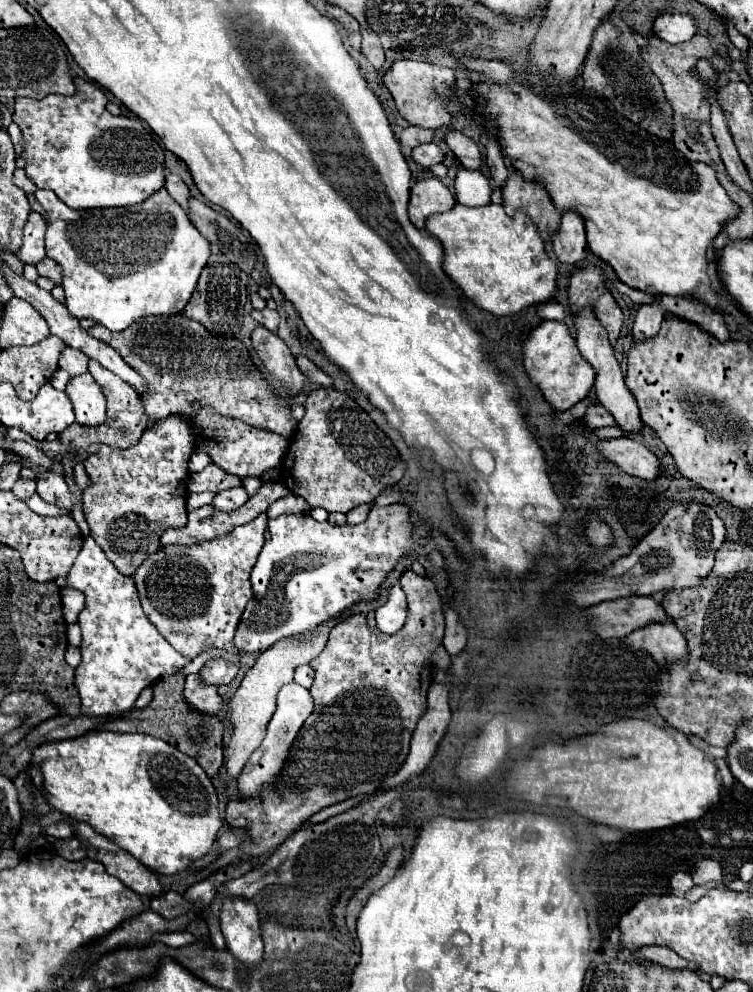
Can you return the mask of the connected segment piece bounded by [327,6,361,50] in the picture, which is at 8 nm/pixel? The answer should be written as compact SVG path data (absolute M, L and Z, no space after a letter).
M327 6L327 12L347 30L349 40L351 40L351 46L355 50L359 50L361 48L361 26L359 26L359 22L353 16L349 16L345 10L337 8L337 6Z

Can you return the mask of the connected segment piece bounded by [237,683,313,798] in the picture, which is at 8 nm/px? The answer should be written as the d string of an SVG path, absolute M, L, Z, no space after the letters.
M290 683L279 690L279 694L277 694L277 710L275 710L275 714L273 714L273 718L271 718L271 722L267 726L267 736L261 742L261 746L251 754L251 758L247 760L243 772L239 774L237 788L239 788L241 796L245 796L245 798L251 796L251 794L255 796L255 794L259 794L261 786L265 786L265 784L269 784L269 782L273 782L277 778L277 774L281 772L281 768L285 764L285 758L289 754L291 742L295 740L299 728L303 726L303 722L307 720L307 716L311 712L313 712L313 698L311 698L307 688Z

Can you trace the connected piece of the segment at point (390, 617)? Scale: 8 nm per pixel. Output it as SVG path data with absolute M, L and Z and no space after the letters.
M397 580L391 584L389 590L389 600L383 608L377 608L377 626L385 634L397 632L407 618L407 602L405 602L405 592L401 588L401 582Z

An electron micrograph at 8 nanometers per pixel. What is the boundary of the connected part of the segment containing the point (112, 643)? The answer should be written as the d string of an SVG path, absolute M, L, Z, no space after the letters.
M87 536L83 548L67 576L67 588L85 594L85 608L77 624L83 632L81 664L75 670L75 686L83 700L81 712L87 716L117 716L133 708L143 688L153 686L163 676L181 674L191 662L183 658L143 616L135 584L119 574L103 554L101 546Z

